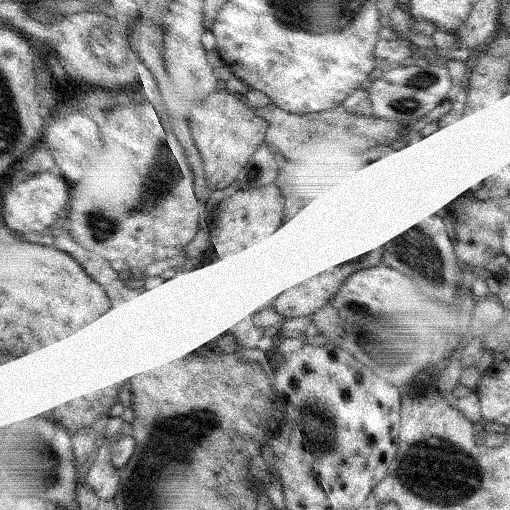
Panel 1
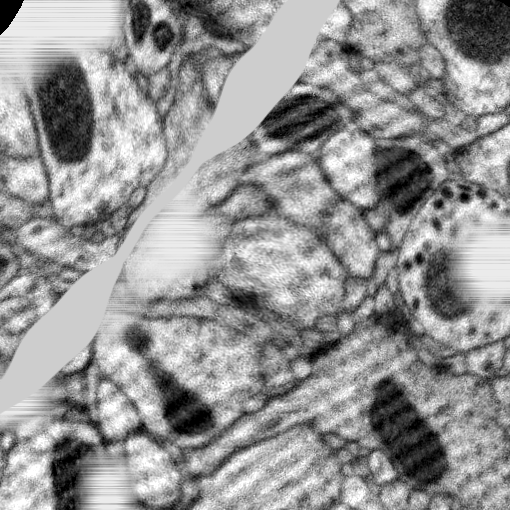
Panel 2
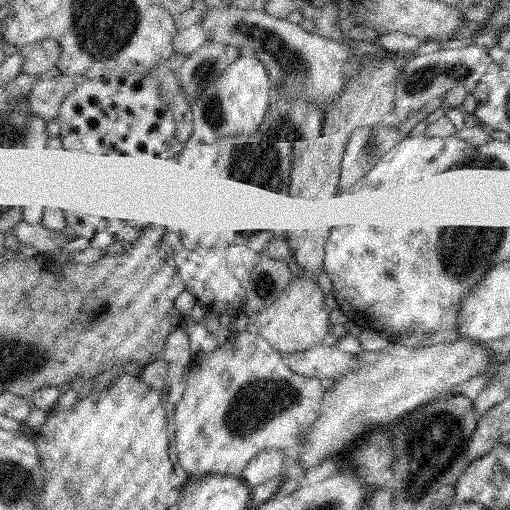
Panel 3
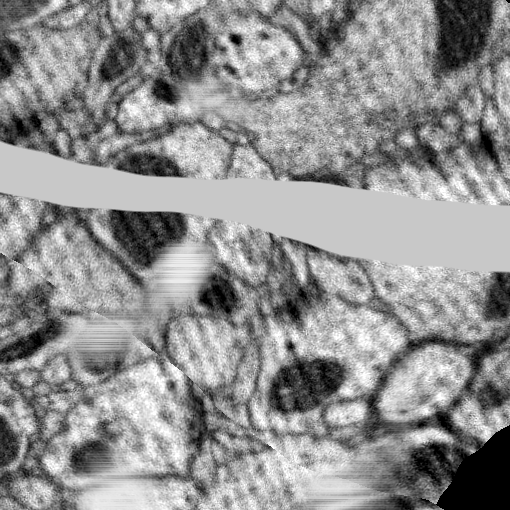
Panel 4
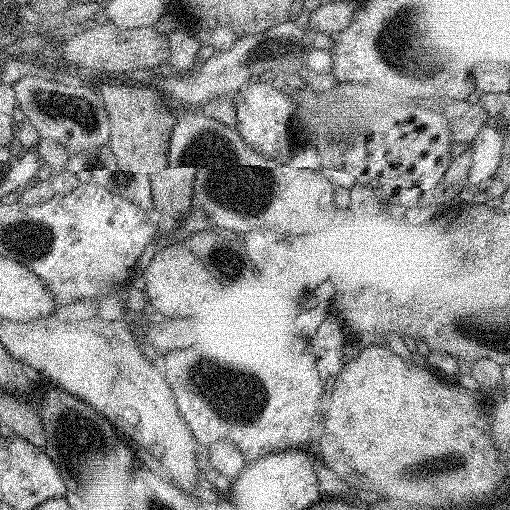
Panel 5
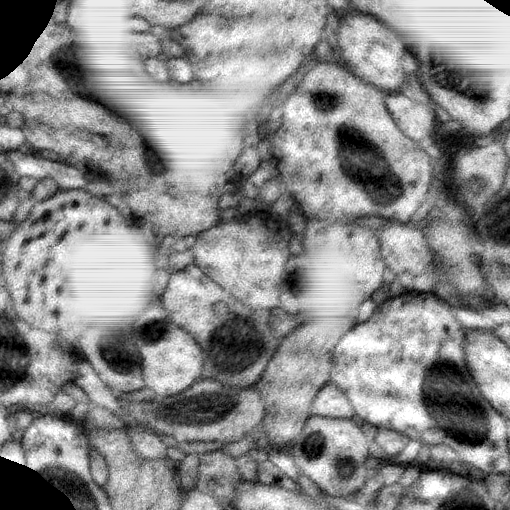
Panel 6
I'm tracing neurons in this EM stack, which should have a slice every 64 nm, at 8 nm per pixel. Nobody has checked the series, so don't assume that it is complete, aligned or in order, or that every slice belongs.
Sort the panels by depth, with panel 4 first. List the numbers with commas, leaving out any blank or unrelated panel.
4, 5, 3, 6, 1, 2

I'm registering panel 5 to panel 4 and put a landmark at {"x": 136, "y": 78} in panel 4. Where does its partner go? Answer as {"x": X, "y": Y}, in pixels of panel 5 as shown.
{"x": 287, "y": 79}

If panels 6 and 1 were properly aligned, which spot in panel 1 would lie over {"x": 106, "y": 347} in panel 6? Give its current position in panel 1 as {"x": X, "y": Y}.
{"x": 391, "y": 358}

